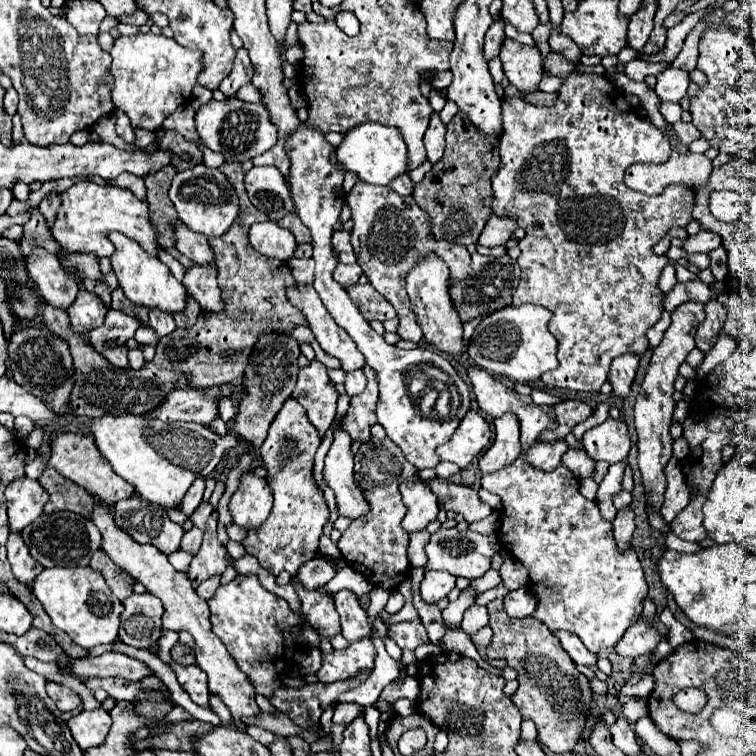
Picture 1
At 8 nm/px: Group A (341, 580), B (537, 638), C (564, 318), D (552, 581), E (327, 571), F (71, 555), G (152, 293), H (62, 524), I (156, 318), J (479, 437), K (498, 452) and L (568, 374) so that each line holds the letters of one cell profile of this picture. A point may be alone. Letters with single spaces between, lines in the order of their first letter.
A
B
C L
D
E
F H
G
I
J
K

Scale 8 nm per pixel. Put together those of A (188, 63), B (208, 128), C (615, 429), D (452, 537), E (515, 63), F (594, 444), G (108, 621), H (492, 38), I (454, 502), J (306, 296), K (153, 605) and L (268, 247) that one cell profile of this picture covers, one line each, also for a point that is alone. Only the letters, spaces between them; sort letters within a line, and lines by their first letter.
A
B
C F
D
E
G
H
I
J
K
L

